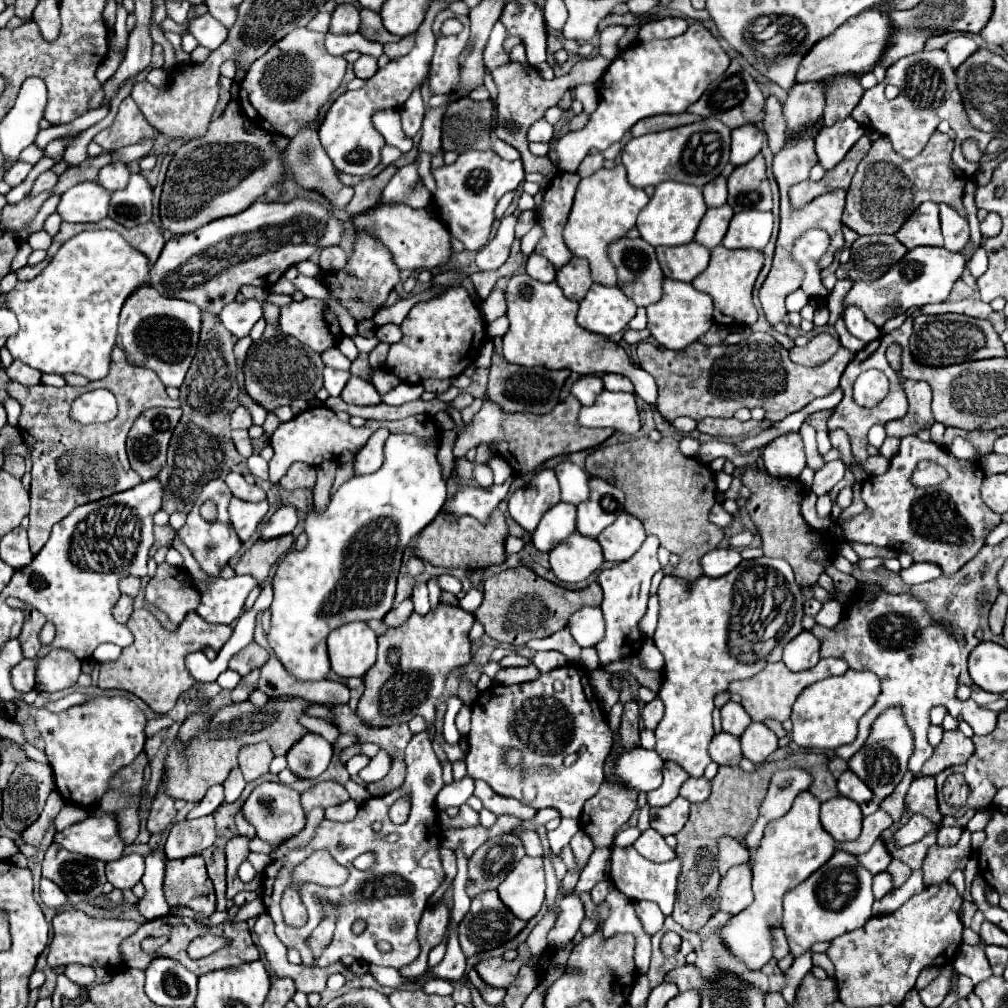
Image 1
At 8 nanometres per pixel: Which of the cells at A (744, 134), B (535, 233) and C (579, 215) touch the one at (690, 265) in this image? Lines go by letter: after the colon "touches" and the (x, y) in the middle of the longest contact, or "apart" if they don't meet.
A: apart
B: apart
C: apart

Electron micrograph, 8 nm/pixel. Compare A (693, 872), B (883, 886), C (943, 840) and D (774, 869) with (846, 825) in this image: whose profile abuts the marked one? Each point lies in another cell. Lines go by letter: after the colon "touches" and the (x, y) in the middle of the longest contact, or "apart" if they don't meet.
A: touches (830, 798)
B: apart
C: apart
D: touches (822, 825)

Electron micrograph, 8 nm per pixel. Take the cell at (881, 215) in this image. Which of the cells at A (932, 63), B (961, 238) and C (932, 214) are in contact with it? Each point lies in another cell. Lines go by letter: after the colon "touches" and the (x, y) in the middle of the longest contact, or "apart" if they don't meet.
A: touches (902, 155)
B: touches (952, 208)
C: touches (914, 210)

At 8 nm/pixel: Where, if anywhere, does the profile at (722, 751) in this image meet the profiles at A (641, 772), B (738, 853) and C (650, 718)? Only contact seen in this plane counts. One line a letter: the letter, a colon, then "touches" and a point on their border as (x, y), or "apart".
A: apart
B: apart
C: apart

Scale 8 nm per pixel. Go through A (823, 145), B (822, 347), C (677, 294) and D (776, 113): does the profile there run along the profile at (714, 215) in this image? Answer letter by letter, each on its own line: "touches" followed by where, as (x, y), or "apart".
A: apart
B: apart
C: apart
D: apart

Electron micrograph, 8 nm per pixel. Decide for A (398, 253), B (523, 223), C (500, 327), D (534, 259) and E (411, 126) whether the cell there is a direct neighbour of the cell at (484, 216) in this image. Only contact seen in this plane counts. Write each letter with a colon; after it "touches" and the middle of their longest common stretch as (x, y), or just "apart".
A: touches (444, 225)
B: apart
C: apart
D: apart
E: apart

